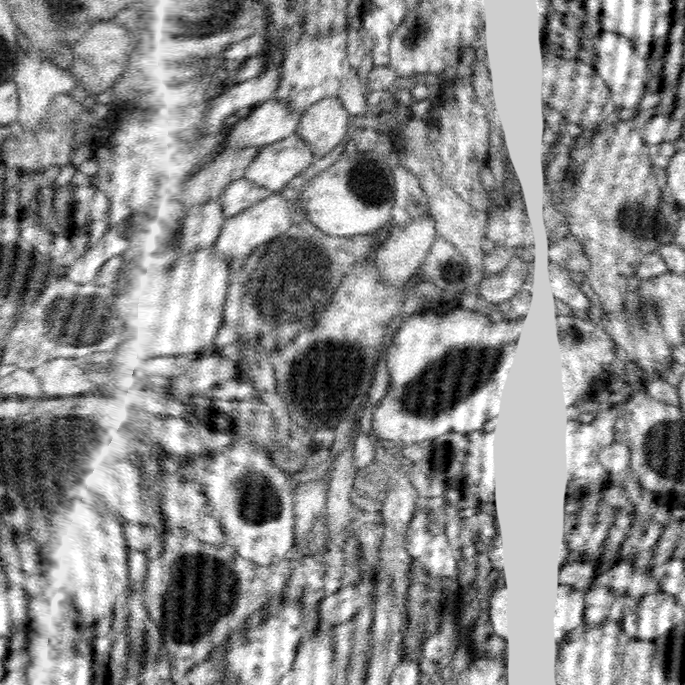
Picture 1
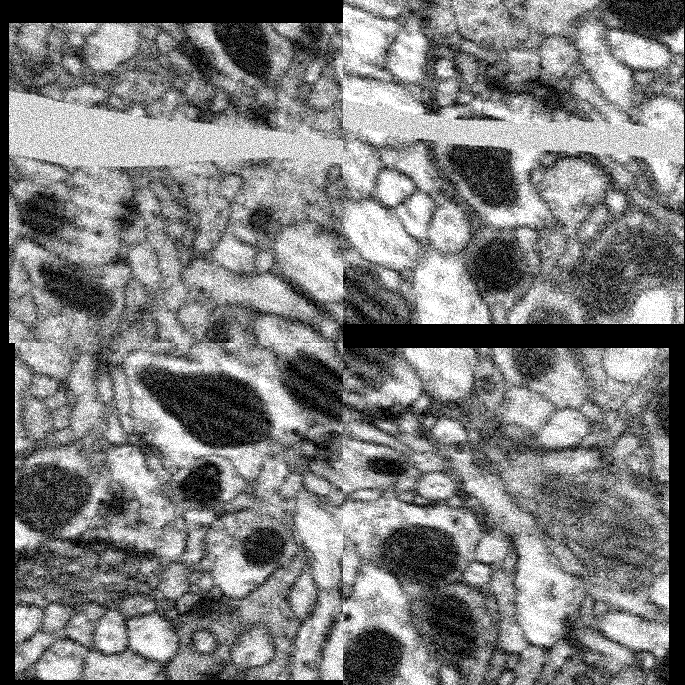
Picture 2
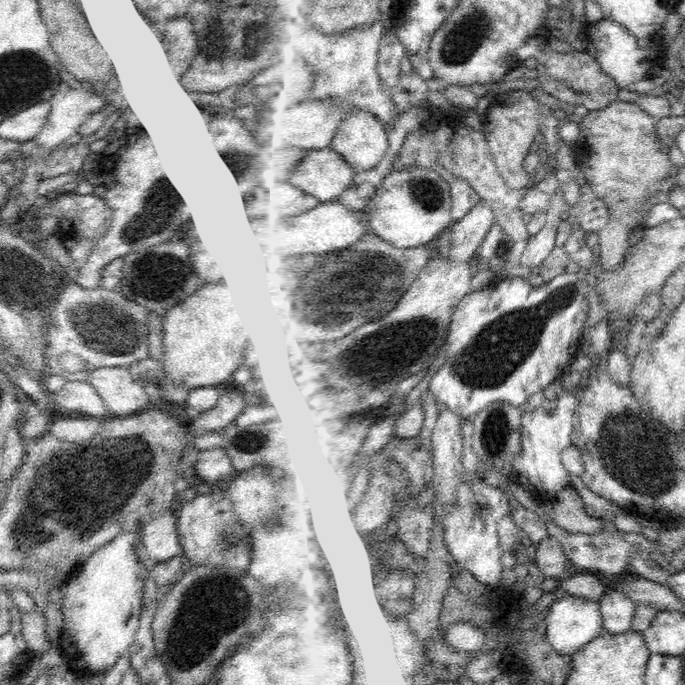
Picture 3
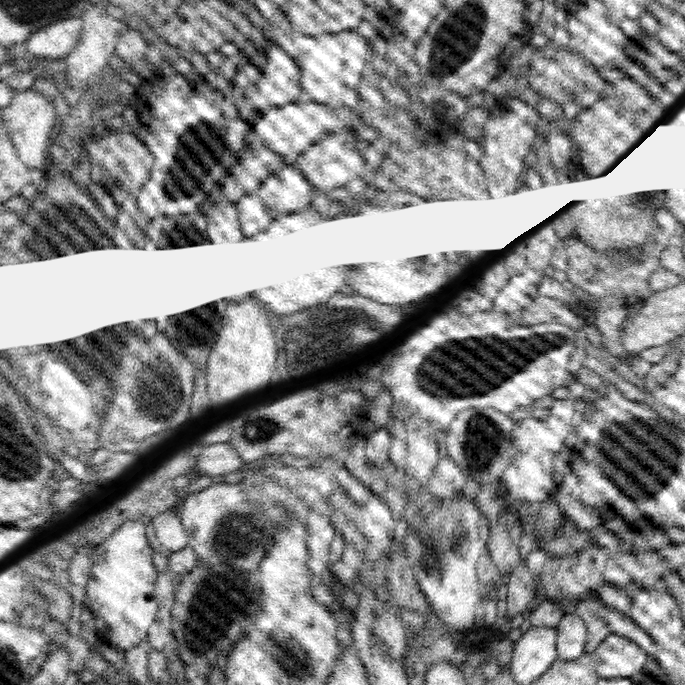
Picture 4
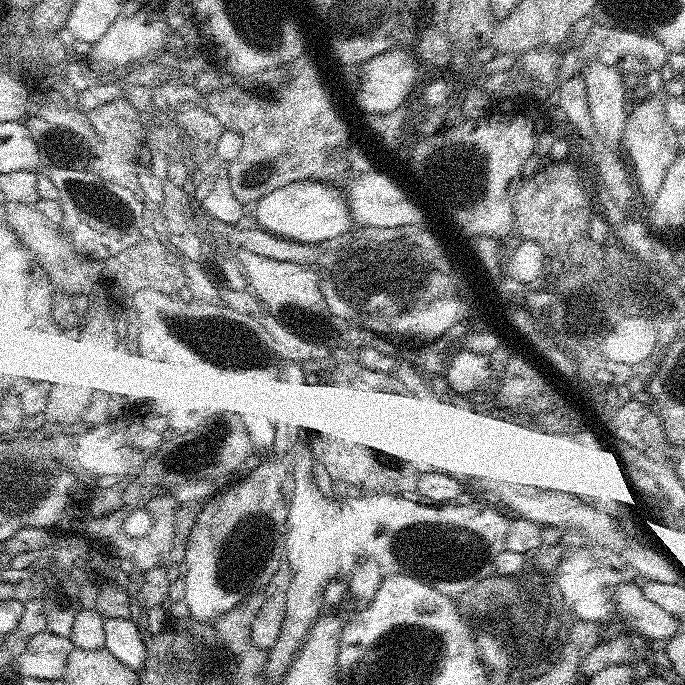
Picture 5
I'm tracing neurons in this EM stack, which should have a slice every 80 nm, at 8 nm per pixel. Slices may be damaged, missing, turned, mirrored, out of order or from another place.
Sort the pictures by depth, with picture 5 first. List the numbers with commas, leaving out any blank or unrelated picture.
5, 2, 4, 3, 1

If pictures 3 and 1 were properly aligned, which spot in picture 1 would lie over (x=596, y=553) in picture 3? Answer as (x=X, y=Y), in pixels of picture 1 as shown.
(x=603, y=541)

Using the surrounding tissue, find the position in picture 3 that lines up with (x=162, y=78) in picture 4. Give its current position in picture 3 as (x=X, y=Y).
(x=129, y=143)

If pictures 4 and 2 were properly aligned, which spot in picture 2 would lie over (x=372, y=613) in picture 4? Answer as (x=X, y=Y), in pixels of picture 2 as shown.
(x=323, y=590)

